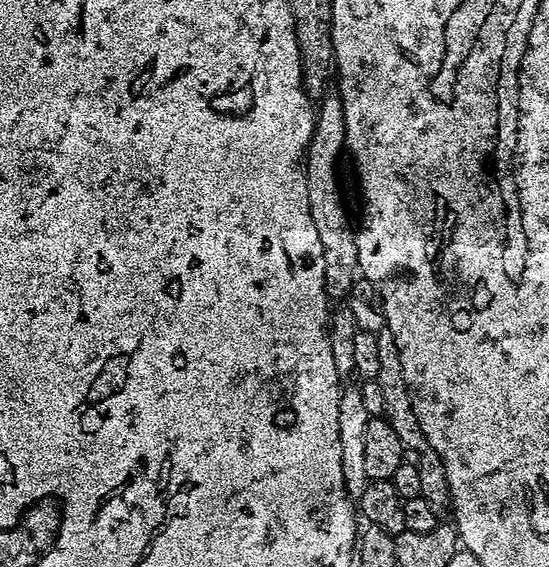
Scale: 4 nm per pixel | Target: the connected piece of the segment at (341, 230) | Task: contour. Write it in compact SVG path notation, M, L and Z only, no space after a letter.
M328 95L319 102L315 114L316 128L312 142L306 150L306 172L308 174L308 194L310 195L310 215L314 215L314 227L318 227L318 239L322 243L322 259L326 275L326 291L329 298L344 297L352 289L358 278L358 243L356 229L340 209L340 201L345 194L340 189L340 181L336 178L336 160L346 149L346 119L344 118L344 102L339 96Z

